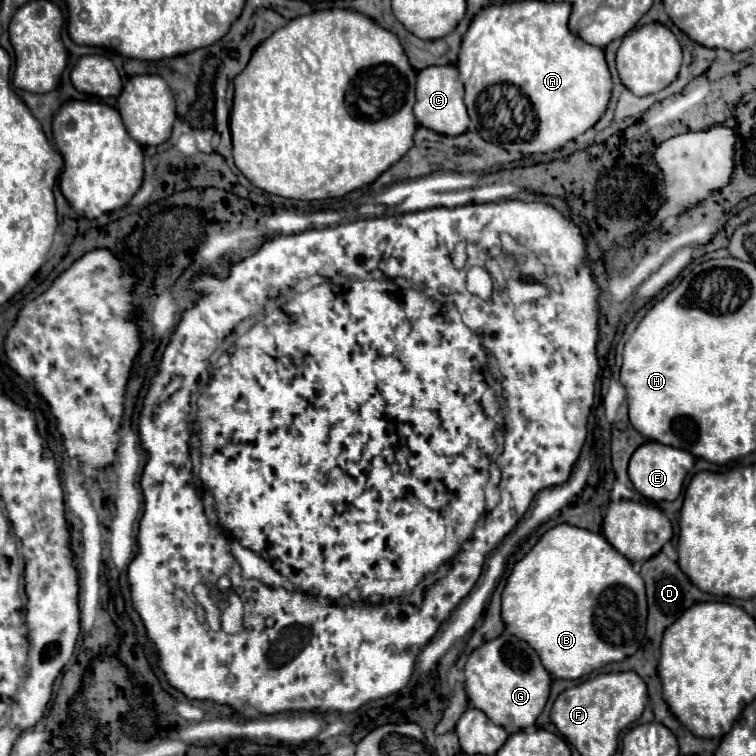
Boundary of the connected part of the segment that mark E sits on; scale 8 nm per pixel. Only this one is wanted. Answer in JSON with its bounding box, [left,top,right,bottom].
[628,441,694,501]

